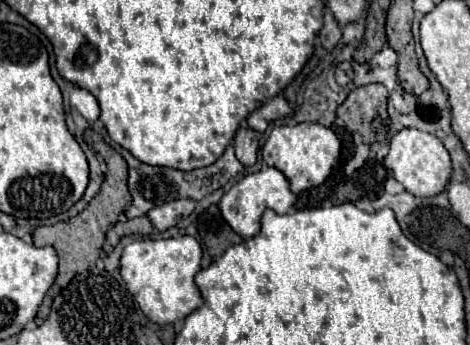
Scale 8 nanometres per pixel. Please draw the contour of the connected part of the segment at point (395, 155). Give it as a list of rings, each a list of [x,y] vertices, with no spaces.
[[[416,128],[400,130],[390,140],[390,152],[384,158],[384,166],[414,196],[436,196],[444,192],[452,176],[452,162],[444,144],[434,134],[428,134]]]

